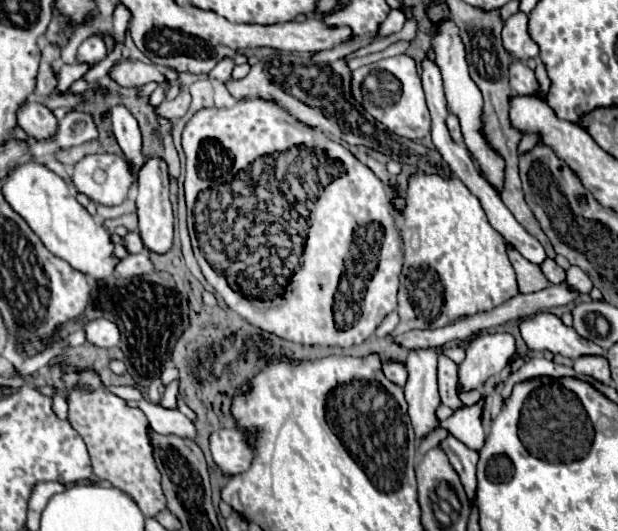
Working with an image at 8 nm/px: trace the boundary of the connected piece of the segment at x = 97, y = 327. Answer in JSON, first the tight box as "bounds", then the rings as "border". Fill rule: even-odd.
{"bounds":[85,318,119,348],"border":[[[99,318],[99,320],[93,320],[85,326],[85,332],[87,332],[87,340],[95,346],[101,346],[101,348],[113,348],[119,344],[119,330],[117,330],[117,324],[105,320],[105,318]]]}

